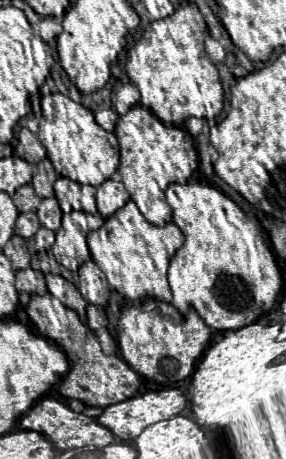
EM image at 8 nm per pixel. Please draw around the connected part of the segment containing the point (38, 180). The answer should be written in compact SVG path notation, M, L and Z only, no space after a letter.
M41 160L39 162L39 170L37 174L33 176L33 188L35 188L35 194L39 198L49 198L53 196L53 184L57 180L57 174L53 170L53 166L49 164L49 160Z

